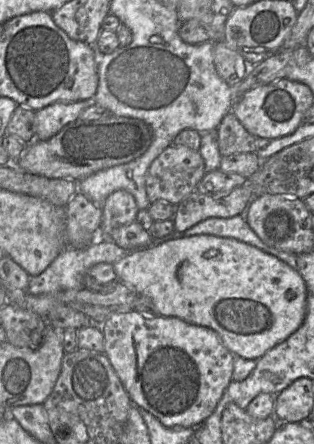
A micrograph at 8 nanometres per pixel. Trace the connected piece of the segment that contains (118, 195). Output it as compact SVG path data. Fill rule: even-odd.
M117 190L111 193L102 204L100 235L109 236L114 229L134 222L138 211L136 201L129 192Z

